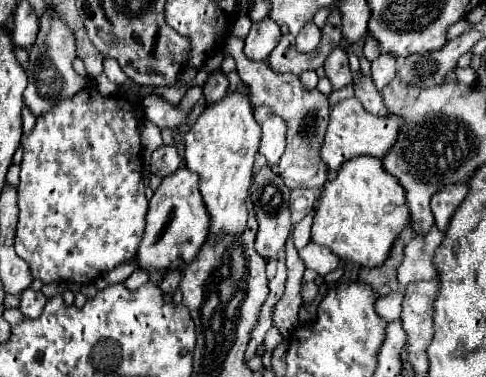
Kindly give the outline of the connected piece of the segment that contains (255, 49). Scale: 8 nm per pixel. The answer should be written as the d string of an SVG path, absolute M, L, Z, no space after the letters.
M271 18L253 22L245 38L245 56L251 60L267 60L273 48L279 44L279 38L281 38L279 26Z

